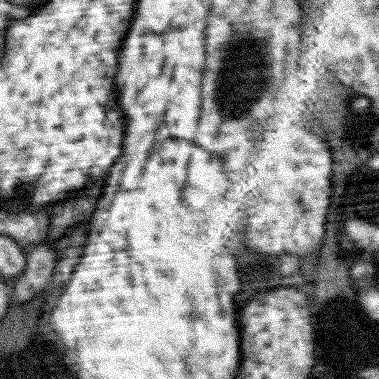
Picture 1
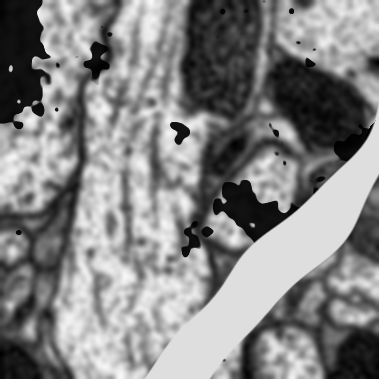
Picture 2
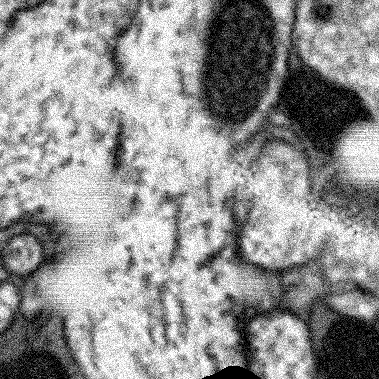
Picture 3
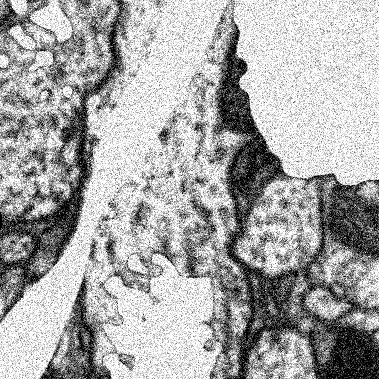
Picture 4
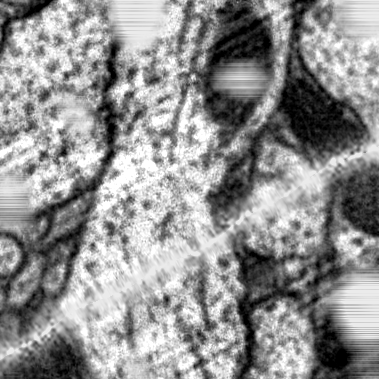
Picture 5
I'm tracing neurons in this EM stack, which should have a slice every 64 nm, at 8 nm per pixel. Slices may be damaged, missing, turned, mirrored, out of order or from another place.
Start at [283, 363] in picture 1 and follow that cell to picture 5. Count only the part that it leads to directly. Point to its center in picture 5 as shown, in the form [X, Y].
[285, 352]

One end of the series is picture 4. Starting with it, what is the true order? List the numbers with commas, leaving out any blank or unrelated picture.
4, 2, 3, 5, 1

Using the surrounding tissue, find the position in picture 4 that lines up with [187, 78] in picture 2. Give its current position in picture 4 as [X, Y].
[222, 102]

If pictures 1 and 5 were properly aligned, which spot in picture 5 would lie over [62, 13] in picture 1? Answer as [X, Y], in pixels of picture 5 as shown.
[58, 11]

